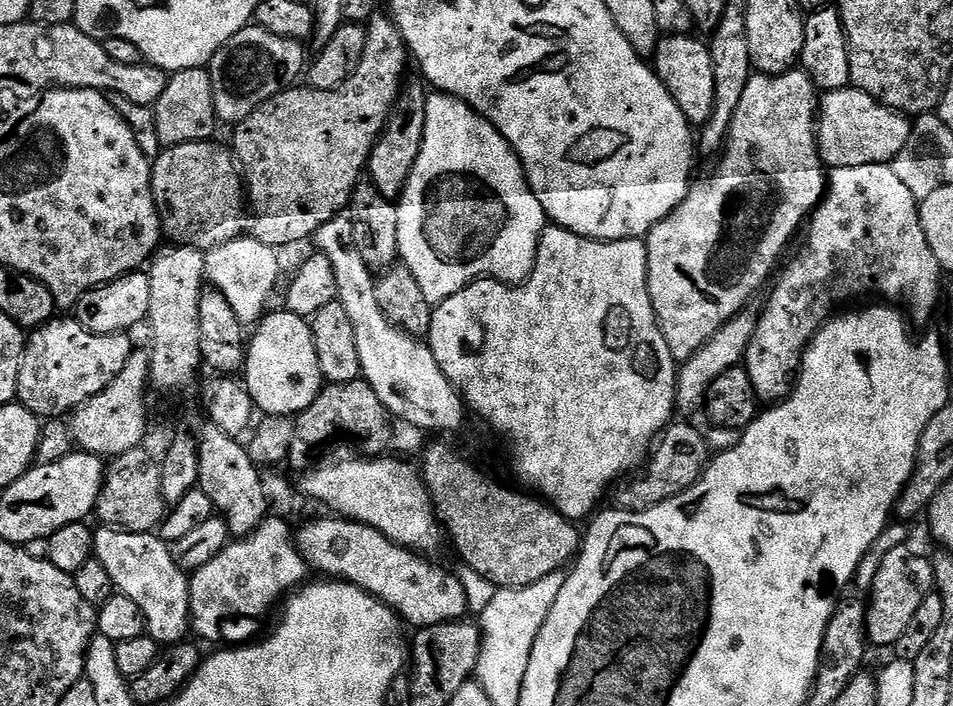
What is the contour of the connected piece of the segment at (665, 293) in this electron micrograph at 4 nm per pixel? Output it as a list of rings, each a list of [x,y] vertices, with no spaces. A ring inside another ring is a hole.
[[[803,70],[783,72],[777,76],[753,74],[746,82],[746,90],[742,90],[742,102],[738,102],[738,110],[734,114],[734,122],[730,126],[726,147],[719,157],[720,165],[716,172],[704,176],[695,181],[688,189],[688,197],[679,204],[672,213],[658,226],[654,226],[647,234],[646,247],[648,249],[648,289],[650,290],[650,302],[654,306],[654,314],[658,326],[662,330],[662,338],[666,338],[666,346],[670,346],[670,354],[678,362],[683,362],[697,352],[704,343],[714,338],[718,330],[730,318],[737,316],[743,308],[749,307],[752,295],[769,283],[773,275],[772,270],[776,266],[784,247],[791,240],[796,230],[809,219],[810,213],[816,205],[824,199],[826,191],[826,165],[820,158],[820,149],[816,147],[816,122],[818,119],[818,89]]]

